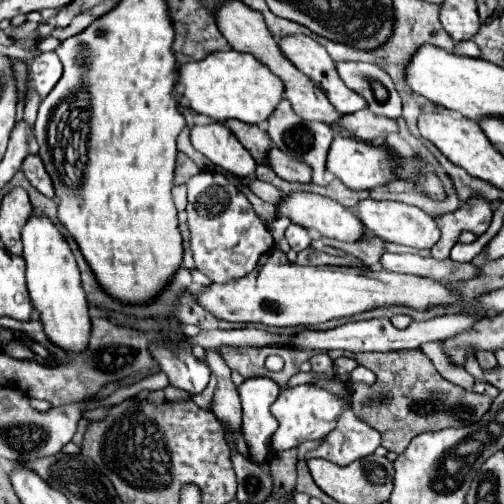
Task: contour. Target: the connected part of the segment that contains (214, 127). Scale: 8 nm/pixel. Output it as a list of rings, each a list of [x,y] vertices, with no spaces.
[[[222,122],[194,126],[192,144],[216,166],[222,166],[224,170],[236,176],[252,176],[258,166],[250,156],[250,152],[238,142],[232,130]]]

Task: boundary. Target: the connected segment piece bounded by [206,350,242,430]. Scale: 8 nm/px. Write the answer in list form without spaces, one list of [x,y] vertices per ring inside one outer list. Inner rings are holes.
[[[216,350],[206,352],[206,364],[216,374],[218,384],[214,390],[214,414],[218,420],[224,420],[232,430],[240,430],[242,424],[242,408],[236,386],[230,380],[230,368],[224,358]]]

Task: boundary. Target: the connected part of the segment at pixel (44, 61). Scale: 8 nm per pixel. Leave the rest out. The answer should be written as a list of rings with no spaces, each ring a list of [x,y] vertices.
[[[38,54],[30,64],[30,74],[40,98],[44,98],[62,76],[62,62],[56,54]]]

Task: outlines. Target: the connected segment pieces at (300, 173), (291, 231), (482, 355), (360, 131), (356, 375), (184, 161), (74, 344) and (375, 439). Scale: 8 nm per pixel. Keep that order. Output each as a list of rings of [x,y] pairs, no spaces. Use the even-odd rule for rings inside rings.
[[[276,146],[268,154],[268,162],[270,162],[270,168],[282,180],[300,182],[300,184],[306,184],[306,182],[312,180],[312,168],[308,168],[308,164],[304,164],[302,160],[296,160],[296,158],[292,158],[288,154],[284,154]]]
[[[298,224],[288,226],[286,240],[288,240],[288,244],[294,252],[300,252],[300,250],[306,250],[306,248],[312,246],[312,238],[310,238],[308,230],[304,226],[298,226]]]
[[[480,351],[476,354],[476,359],[480,364],[480,367],[484,370],[492,369],[498,366],[497,359],[491,352]]]
[[[364,108],[354,114],[346,114],[340,120],[340,128],[346,128],[360,140],[376,140],[376,138],[386,138],[392,132],[398,132],[398,124],[392,118],[386,116],[376,116],[372,110]]]
[[[358,366],[354,372],[352,372],[352,382],[366,382],[366,384],[372,384],[376,380],[376,374],[364,366]]]
[[[178,152],[176,158],[176,174],[174,174],[174,184],[186,184],[192,176],[196,176],[200,168],[182,152]]]
[[[36,212],[30,216],[22,230],[22,242],[30,300],[48,340],[66,352],[84,352],[90,338],[90,306],[80,286],[80,270],[70,246],[60,236],[56,226],[46,216]]]
[[[348,404],[348,408],[344,408],[344,412],[340,414],[340,420],[338,420],[338,424],[336,424],[336,430],[330,432],[328,436],[324,436],[322,444],[320,444],[318,448],[310,450],[310,452],[306,454],[306,458],[308,458],[308,460],[310,460],[310,458],[324,458],[324,460],[330,460],[330,462],[334,462],[334,464],[338,464],[338,466],[348,466],[348,464],[352,464],[354,460],[372,454],[378,446],[380,446],[380,434],[378,434],[376,430],[372,430],[368,424],[360,422],[360,418],[354,416],[354,412],[350,410],[350,404]]]

